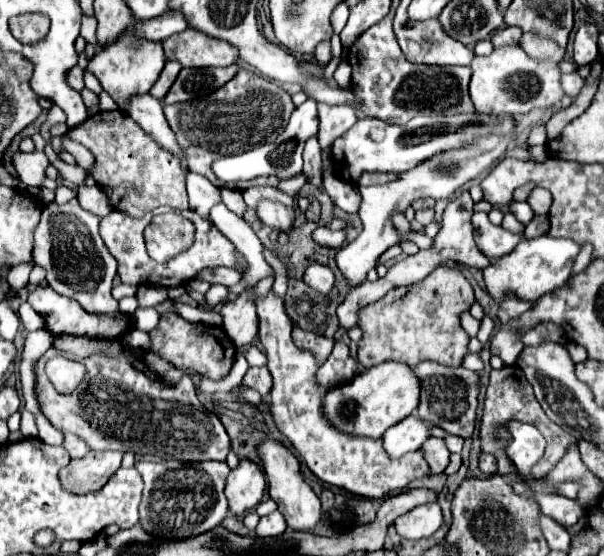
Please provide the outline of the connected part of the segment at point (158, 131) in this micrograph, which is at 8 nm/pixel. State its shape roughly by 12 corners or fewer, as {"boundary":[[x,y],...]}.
{"boundary":[[151,94],[129,98],[125,112],[185,168],[183,152]]}

